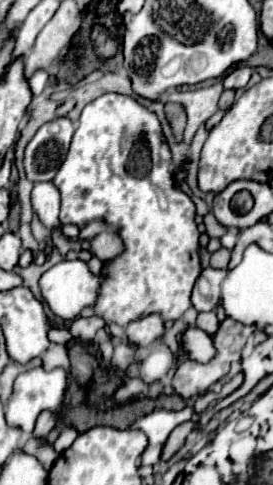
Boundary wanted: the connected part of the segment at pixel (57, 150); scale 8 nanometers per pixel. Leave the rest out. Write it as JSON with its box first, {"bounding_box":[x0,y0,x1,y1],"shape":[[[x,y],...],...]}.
{"bounding_box":[25,117,75,181],"shape":[[[67,117],[49,121],[37,131],[25,149],[25,171],[29,181],[53,181],[67,155],[73,131],[75,127]]]}

